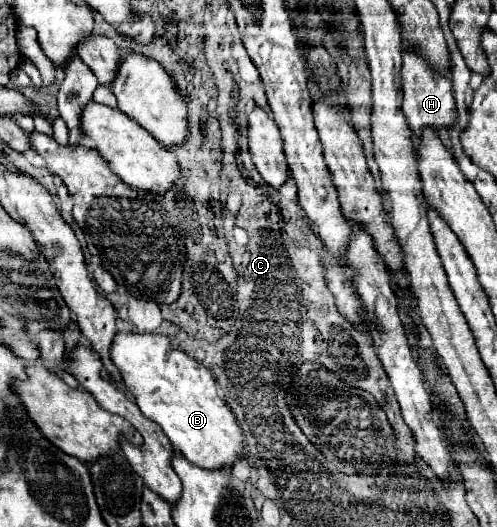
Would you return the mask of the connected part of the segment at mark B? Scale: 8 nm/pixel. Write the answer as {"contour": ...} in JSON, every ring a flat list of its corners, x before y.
{"contour":[[118,331,110,359,118,367,124,389,134,397,142,415,158,423,170,443,194,465,204,469,226,469,246,451,244,435,232,411,216,393,212,373,180,349,172,349,172,339,156,333]]}

